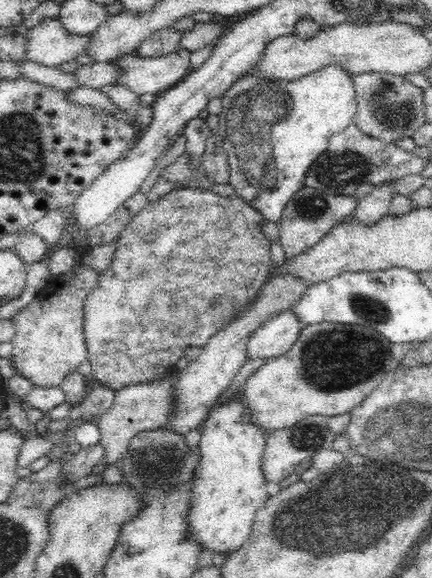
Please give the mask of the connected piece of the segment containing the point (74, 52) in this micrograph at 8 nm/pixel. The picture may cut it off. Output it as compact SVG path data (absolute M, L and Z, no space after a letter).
M47 17L30 29L27 40L29 60L57 68L87 53L91 35L73 35L59 19Z

